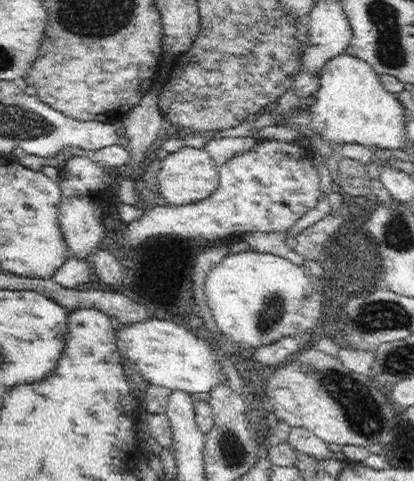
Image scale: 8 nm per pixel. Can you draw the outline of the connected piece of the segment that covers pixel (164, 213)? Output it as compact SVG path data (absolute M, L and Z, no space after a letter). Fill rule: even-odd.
M257 140L253 147L233 154L220 164L220 185L209 198L174 207L150 206L140 221L127 226L126 244L134 249L147 236L169 233L185 237L200 234L213 239L250 232L287 233L295 222L299 222L320 204L324 194L322 176L313 156L311 149L303 148L293 141Z

